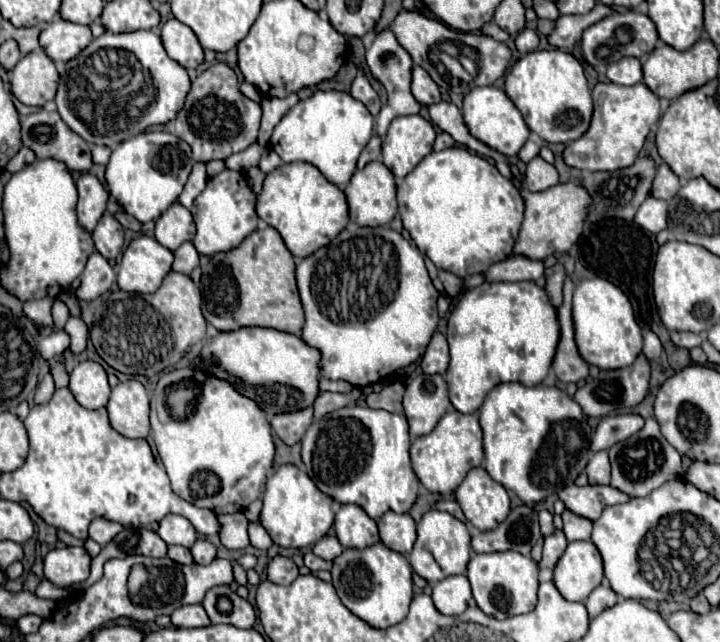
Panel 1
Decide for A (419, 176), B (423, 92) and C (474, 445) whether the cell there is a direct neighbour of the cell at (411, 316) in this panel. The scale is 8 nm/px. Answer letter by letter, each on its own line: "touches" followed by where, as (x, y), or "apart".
A: touches (417, 248)
B: apart
C: apart

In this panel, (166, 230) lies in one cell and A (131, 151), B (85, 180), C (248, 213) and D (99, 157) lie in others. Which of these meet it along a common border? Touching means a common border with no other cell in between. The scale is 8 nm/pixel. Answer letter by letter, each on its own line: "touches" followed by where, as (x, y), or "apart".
A: touches (166, 209)
B: apart
C: touches (194, 223)
D: apart

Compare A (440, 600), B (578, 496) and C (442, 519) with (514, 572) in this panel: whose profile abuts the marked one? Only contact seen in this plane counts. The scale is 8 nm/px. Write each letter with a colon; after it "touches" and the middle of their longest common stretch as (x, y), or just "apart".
A: touches (470, 587)
B: apart
C: touches (467, 566)

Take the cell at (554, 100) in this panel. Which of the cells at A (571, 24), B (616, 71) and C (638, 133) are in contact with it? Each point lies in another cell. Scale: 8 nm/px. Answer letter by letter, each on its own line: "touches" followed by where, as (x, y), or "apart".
A: touches (561, 49)
B: apart
C: touches (589, 121)

